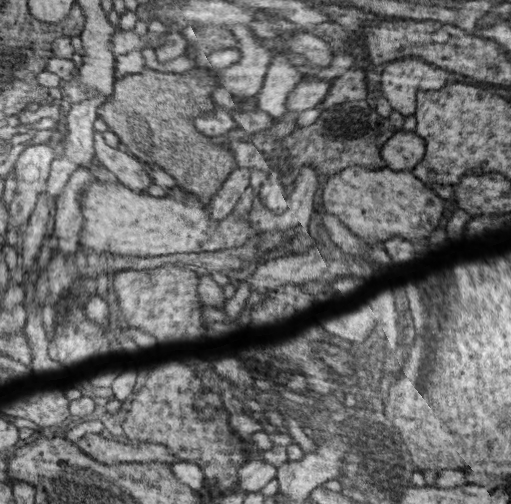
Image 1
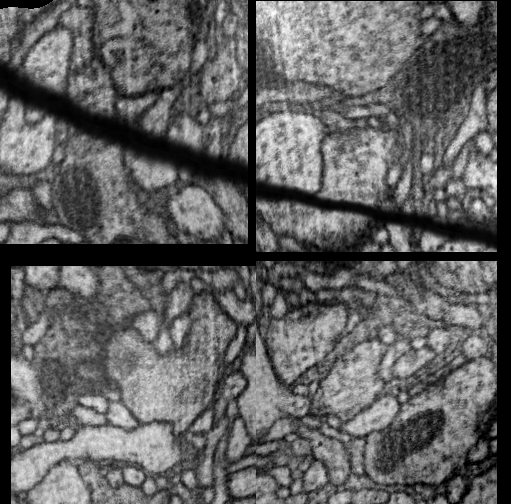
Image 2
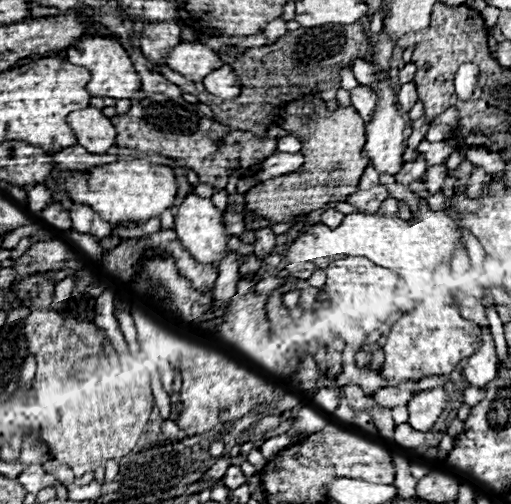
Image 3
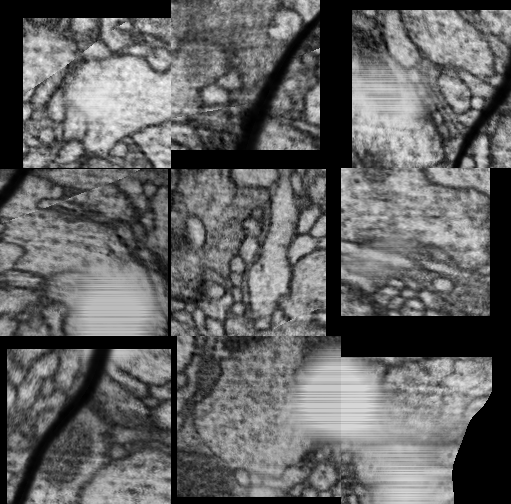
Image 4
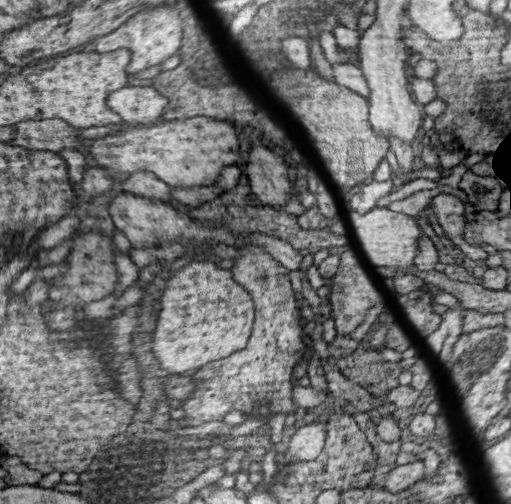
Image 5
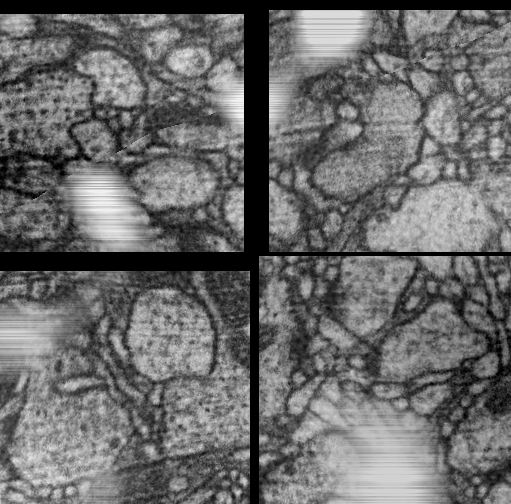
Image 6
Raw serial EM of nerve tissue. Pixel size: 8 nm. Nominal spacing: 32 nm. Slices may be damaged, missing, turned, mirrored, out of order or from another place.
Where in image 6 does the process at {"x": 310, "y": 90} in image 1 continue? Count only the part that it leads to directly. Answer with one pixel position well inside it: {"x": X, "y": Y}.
{"x": 224, "y": 77}

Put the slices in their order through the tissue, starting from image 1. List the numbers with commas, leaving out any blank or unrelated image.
1, 5, 2, 4, 3, 6

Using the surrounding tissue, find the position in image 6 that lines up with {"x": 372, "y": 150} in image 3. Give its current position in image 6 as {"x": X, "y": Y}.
{"x": 430, "y": 121}

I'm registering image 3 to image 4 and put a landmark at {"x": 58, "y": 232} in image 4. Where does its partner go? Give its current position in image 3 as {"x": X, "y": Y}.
{"x": 33, "y": 90}

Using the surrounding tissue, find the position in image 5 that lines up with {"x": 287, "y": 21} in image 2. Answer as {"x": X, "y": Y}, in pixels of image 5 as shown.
{"x": 29, "y": 371}

